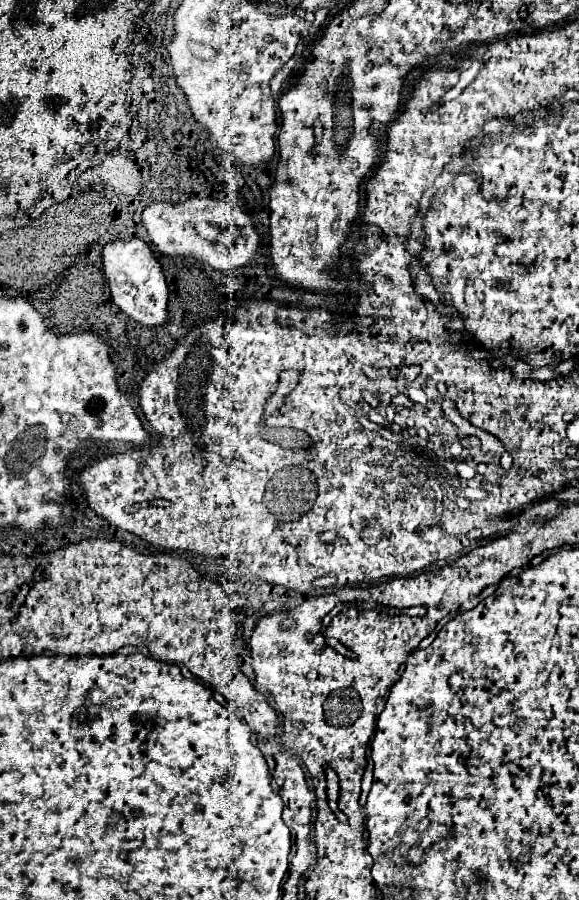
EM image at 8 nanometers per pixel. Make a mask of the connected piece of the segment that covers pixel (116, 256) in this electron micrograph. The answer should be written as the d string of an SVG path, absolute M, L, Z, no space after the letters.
M132 238L132 240L118 240L106 244L102 250L102 264L112 294L112 302L122 312L126 312L130 318L134 318L144 326L160 326L166 322L168 316L166 278L162 274L158 258L144 240Z

